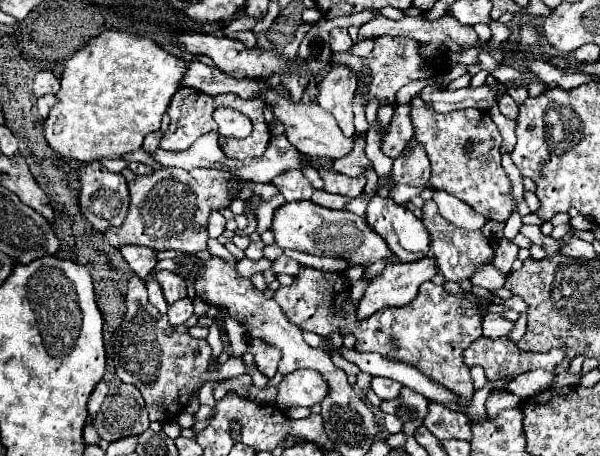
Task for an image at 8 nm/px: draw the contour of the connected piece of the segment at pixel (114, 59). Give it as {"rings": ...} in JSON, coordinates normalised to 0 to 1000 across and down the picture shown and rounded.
{"rings":[[[177,66],[157,83],[147,101],[130,110],[107,140],[103,193],[93,206],[97,224],[73,263],[73,303],[87,329],[100,342],[127,355],[167,355],[170,346],[197,351],[217,333],[233,329],[243,294],[267,285],[270,250],[277,246],[290,202],[300,193],[300,167],[307,167],[303,132],[273,114],[247,83]]]}

